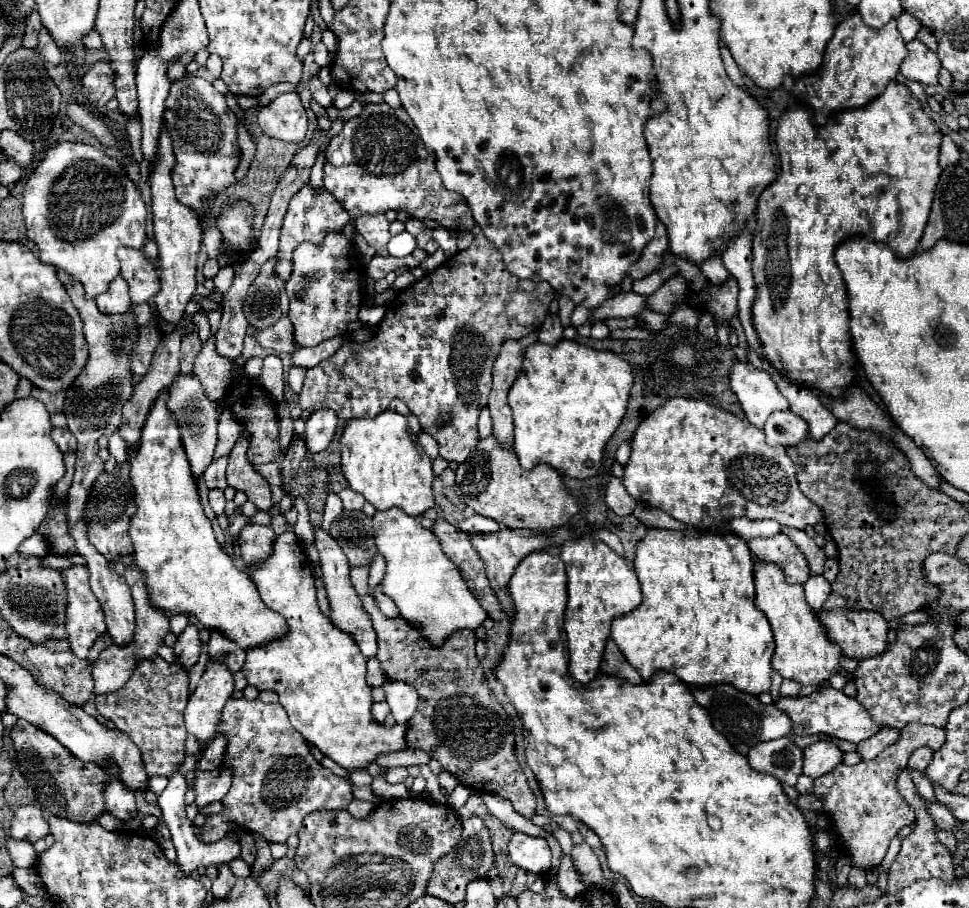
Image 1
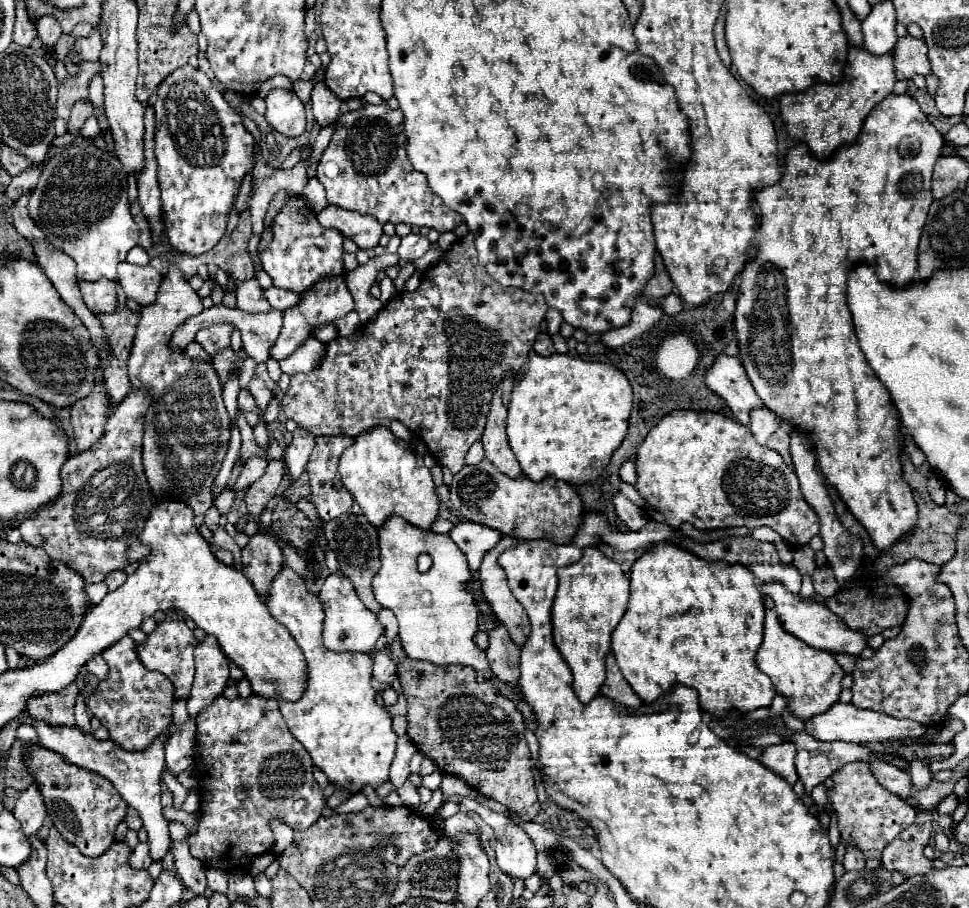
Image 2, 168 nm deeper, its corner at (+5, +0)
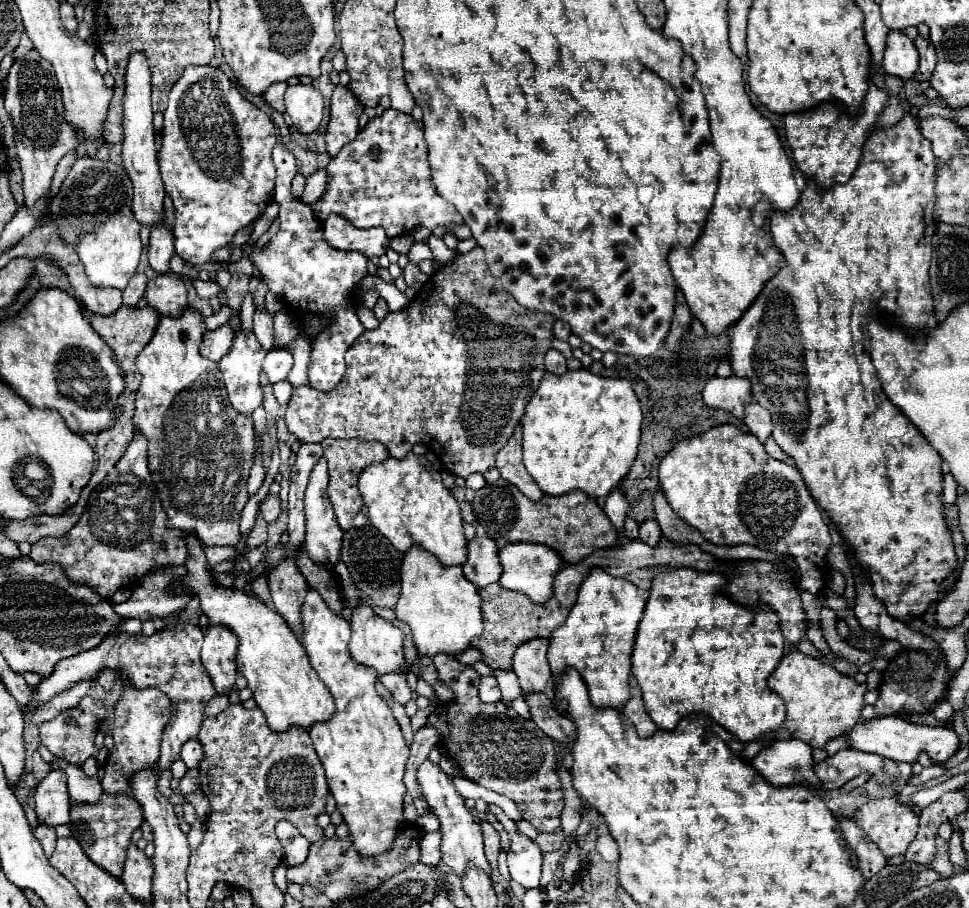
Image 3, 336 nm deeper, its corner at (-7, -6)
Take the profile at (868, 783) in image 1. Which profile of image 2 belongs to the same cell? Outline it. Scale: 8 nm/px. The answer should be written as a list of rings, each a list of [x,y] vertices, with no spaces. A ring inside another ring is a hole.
[[[861,761],[849,763],[833,773],[833,783],[835,785],[831,791],[831,805],[837,811],[841,839],[859,845],[861,853],[867,859],[881,859],[885,845],[891,843],[903,829],[913,823],[915,809],[905,799],[883,789],[869,773],[869,765]]]

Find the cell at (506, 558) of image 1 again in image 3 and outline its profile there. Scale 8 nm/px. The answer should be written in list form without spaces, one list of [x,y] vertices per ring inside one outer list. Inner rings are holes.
[[[529,639],[521,643],[513,655],[513,671],[523,691],[547,691],[551,683],[551,667],[547,661],[549,639]]]

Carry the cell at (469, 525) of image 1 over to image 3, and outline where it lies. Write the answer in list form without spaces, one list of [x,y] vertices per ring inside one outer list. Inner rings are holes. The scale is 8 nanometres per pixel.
[[[477,535],[467,543],[467,561],[463,563],[465,577],[477,587],[497,583],[501,577],[499,547],[487,535]]]

